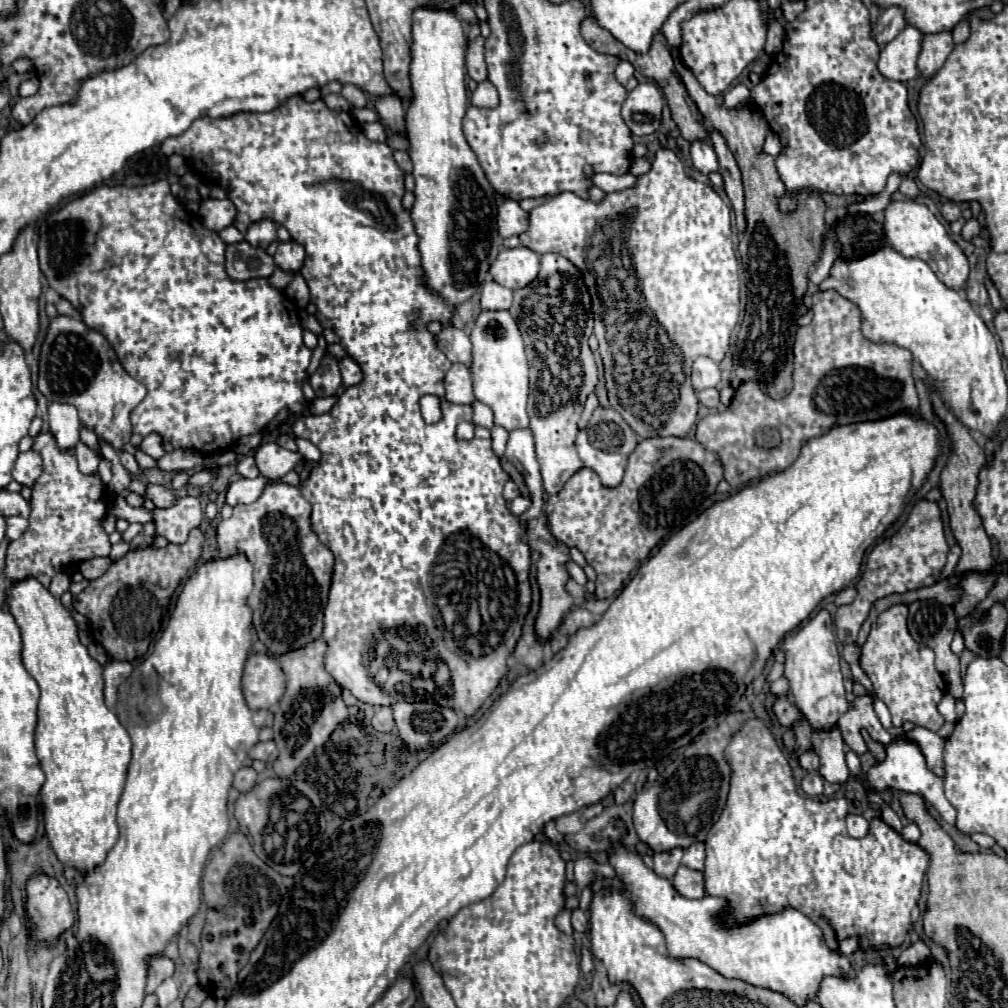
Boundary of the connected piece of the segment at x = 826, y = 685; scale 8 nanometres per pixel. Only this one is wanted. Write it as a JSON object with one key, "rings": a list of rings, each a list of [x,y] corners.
{"rings":[[[820,610],[806,626],[788,634],[784,640],[786,670],[784,676],[790,682],[790,692],[798,710],[810,722],[812,730],[830,730],[838,724],[838,718],[848,710],[844,680],[840,672],[840,656],[834,640],[832,618],[826,610]]]}

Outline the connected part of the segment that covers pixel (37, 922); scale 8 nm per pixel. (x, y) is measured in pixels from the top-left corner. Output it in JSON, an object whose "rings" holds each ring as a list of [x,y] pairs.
{"rings":[[[32,876],[26,884],[26,910],[34,924],[34,936],[46,946],[56,944],[58,936],[74,924],[74,914],[64,888],[56,878]]]}

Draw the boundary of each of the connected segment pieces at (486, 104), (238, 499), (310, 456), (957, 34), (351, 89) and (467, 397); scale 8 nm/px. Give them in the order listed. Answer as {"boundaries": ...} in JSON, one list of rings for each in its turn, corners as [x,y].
{"boundaries":[[[[484,80],[484,82],[480,82],[478,88],[474,90],[470,102],[472,102],[474,106],[480,106],[480,108],[490,108],[490,102],[498,102],[498,92],[496,92],[496,88],[492,86],[490,80]]],[[[258,476],[258,478],[254,478],[254,480],[248,480],[248,478],[236,480],[234,484],[230,484],[230,488],[228,488],[228,492],[226,492],[226,504],[236,506],[236,504],[250,504],[250,502],[254,502],[254,500],[260,496],[262,488],[264,488],[268,482],[270,482],[270,480],[266,480],[266,478],[262,478],[262,476]]],[[[298,438],[296,444],[298,444],[298,452],[300,452],[308,462],[318,462],[318,460],[320,460],[320,450],[318,450],[312,442]]],[[[962,20],[954,30],[952,30],[952,38],[954,38],[954,44],[962,44],[966,42],[970,36],[970,26],[966,20]]],[[[344,84],[342,88],[342,96],[348,100],[348,104],[352,104],[354,108],[364,108],[366,106],[366,96],[360,88],[356,88],[354,84]]],[[[452,364],[444,378],[446,386],[446,400],[454,404],[472,404],[474,390],[472,390],[472,376],[464,364]]]]}

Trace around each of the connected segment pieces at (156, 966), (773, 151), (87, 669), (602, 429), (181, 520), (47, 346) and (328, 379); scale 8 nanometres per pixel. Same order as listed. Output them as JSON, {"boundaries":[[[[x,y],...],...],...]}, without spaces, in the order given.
{"boundaries":[[[[158,956],[152,958],[148,964],[148,984],[146,984],[146,992],[154,992],[166,978],[170,978],[174,974],[174,962],[166,956]]],[[[768,134],[766,136],[766,142],[764,142],[764,146],[762,146],[762,152],[764,154],[770,154],[770,156],[778,156],[778,150],[780,150],[780,140],[776,138],[776,134]]],[[[24,578],[14,582],[10,596],[6,598],[8,612],[14,616],[22,632],[22,662],[28,674],[40,686],[38,724],[36,724],[36,754],[46,774],[46,782],[40,790],[44,806],[44,828],[58,860],[80,872],[90,872],[104,862],[108,850],[118,840],[116,806],[122,796],[126,768],[130,762],[130,736],[120,726],[116,714],[104,704],[104,680],[102,666],[88,656],[86,646],[78,640],[78,626],[72,612],[50,594],[36,578]]],[[[602,406],[594,410],[594,414],[588,420],[588,426],[582,428],[576,438],[576,450],[584,466],[594,470],[604,486],[616,486],[622,480],[626,460],[636,448],[636,444],[638,444],[636,432],[628,426],[628,422],[624,422],[624,418],[614,408],[602,408]]],[[[186,496],[178,498],[176,506],[168,510],[154,510],[156,534],[164,536],[172,544],[184,544],[188,540],[188,532],[198,528],[202,520],[202,508],[198,498]]],[[[58,316],[50,322],[40,352],[38,388],[50,402],[74,404],[82,424],[110,442],[114,450],[122,450],[130,442],[130,412],[146,396],[146,386],[122,368],[108,340],[100,332],[90,330],[80,316]]],[[[324,352],[316,374],[310,378],[310,384],[316,392],[316,398],[336,394],[336,388],[342,384],[342,378],[338,370],[338,360],[330,352]]]]}

